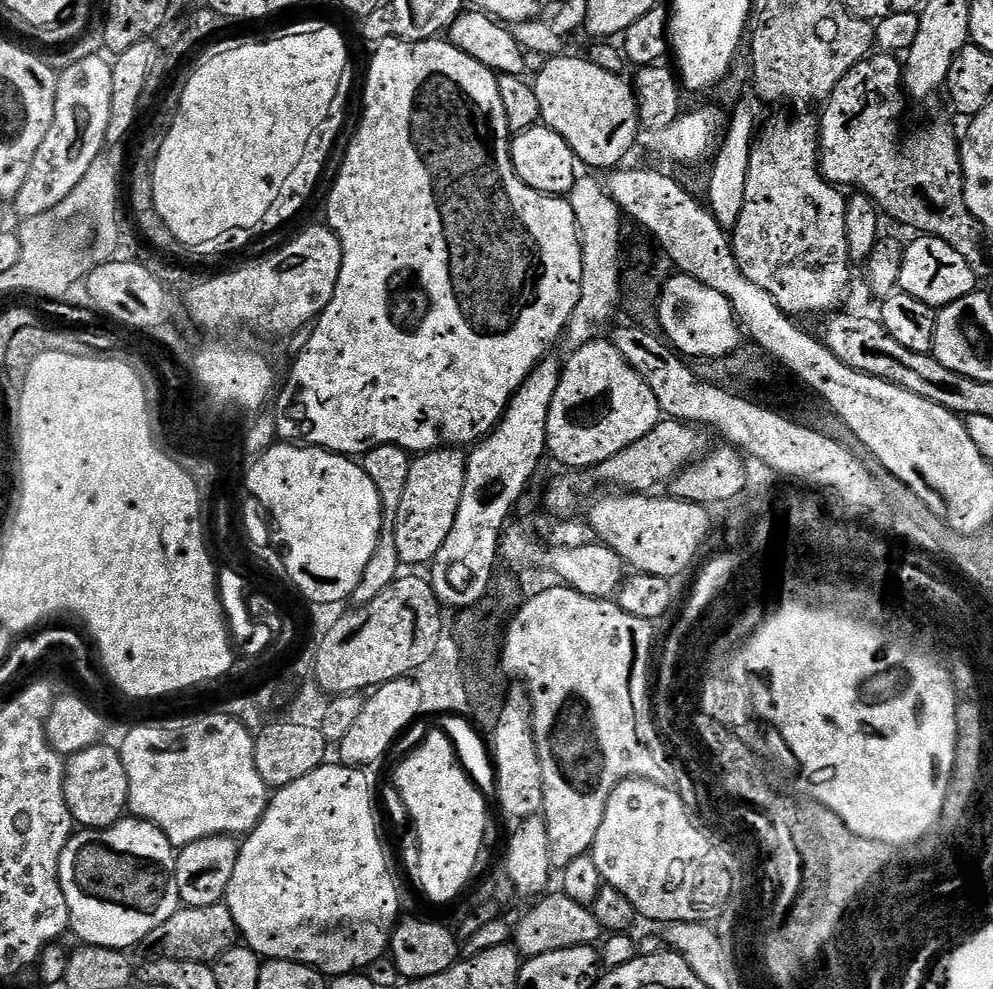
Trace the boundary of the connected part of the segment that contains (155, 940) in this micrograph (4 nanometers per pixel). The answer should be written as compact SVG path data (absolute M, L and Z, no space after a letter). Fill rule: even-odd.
M221 902L210 906L190 908L182 906L158 930L150 930L138 946L139 951L149 952L152 958L166 960L189 960L199 964L211 965L226 950L237 947L238 933L234 914L230 914L227 903Z

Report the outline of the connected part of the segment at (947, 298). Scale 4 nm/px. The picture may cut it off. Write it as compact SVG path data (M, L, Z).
M920 234L915 238L917 240L912 245L909 243L904 250L899 291L910 294L918 298L918 302L926 302L937 310L966 294L977 291L976 273L970 270L966 258L962 258L962 254L954 250L954 246L942 242L937 236Z

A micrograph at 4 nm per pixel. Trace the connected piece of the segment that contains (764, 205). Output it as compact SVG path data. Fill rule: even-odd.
M800 116L797 120L788 120L785 124L778 124L765 134L764 138L753 147L752 157L749 162L749 177L746 178L746 196L742 207L741 216L737 220L735 228L731 229L730 239L732 249L738 258L738 266L742 266L742 274L754 282L754 286L762 286L774 302L793 318L808 316L811 312L824 312L827 308L836 308L844 300L848 292L848 283L852 280L853 265L848 259L848 239L846 238L846 212L848 202L843 192L837 185L830 183L820 175L820 125L815 119L808 116Z

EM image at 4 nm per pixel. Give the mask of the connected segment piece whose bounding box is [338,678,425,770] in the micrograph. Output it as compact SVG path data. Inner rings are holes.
M415 679L391 680L380 685L365 699L364 709L358 715L358 720L346 734L346 738L338 743L339 763L361 770L367 769L367 764L378 763L391 750L392 743L415 722L416 715L421 714L424 701L423 690Z

